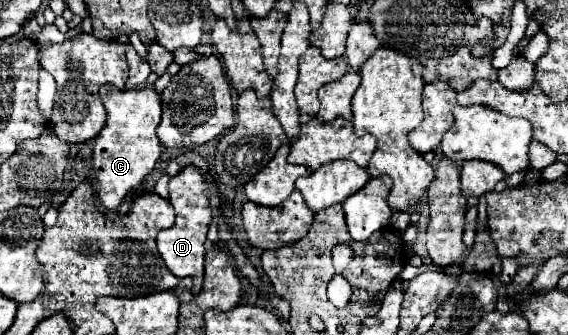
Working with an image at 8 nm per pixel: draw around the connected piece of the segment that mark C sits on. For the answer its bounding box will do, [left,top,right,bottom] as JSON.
[93,86,161,210]

